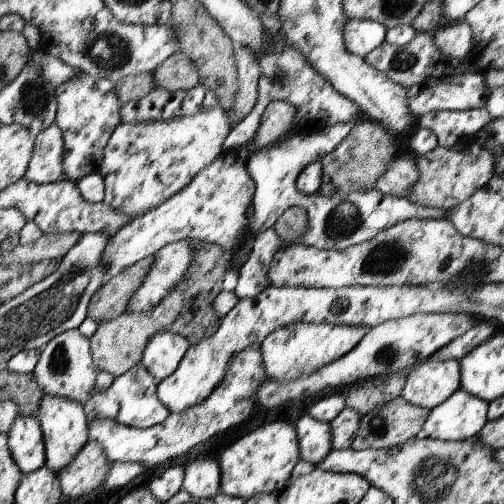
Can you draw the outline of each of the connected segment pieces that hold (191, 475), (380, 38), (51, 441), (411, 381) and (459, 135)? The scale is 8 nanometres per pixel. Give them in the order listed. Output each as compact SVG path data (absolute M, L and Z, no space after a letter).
M215 456L194 460L186 466L183 490L191 496L213 499L220 487L221 466Z
M348 19L344 28L344 44L350 53L366 57L385 42L384 24L371 19Z
M43 394L39 410L35 415L40 422L45 438L45 467L58 474L75 459L85 447L89 437L89 418L84 406L78 401L55 395Z
M429 357L426 361L409 370L401 397L410 404L433 409L440 406L460 387L460 364L455 359L438 361Z
M486 107L462 111L431 111L416 119L417 126L431 129L440 147L454 147L465 136L475 136L490 123Z

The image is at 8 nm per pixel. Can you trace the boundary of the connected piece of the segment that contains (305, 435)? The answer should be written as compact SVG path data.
M303 415L296 422L302 458L314 465L320 464L333 451L332 424Z

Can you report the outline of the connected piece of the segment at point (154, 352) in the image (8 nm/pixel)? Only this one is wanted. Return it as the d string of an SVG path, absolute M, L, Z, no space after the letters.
M170 330L161 331L148 340L140 363L160 382L177 371L189 349L189 341L184 336Z

